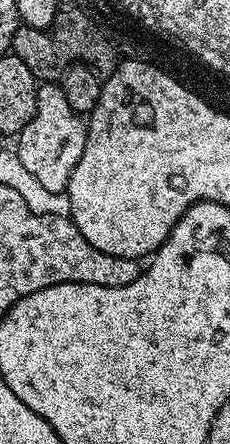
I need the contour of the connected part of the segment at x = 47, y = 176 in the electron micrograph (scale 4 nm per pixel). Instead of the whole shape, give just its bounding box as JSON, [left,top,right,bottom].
[16,82,87,192]

